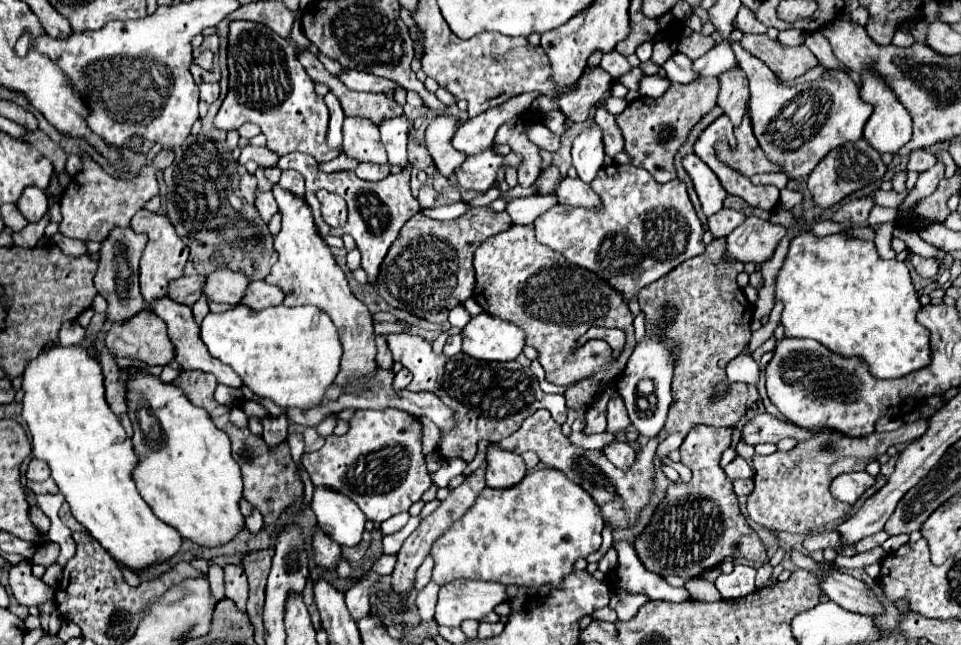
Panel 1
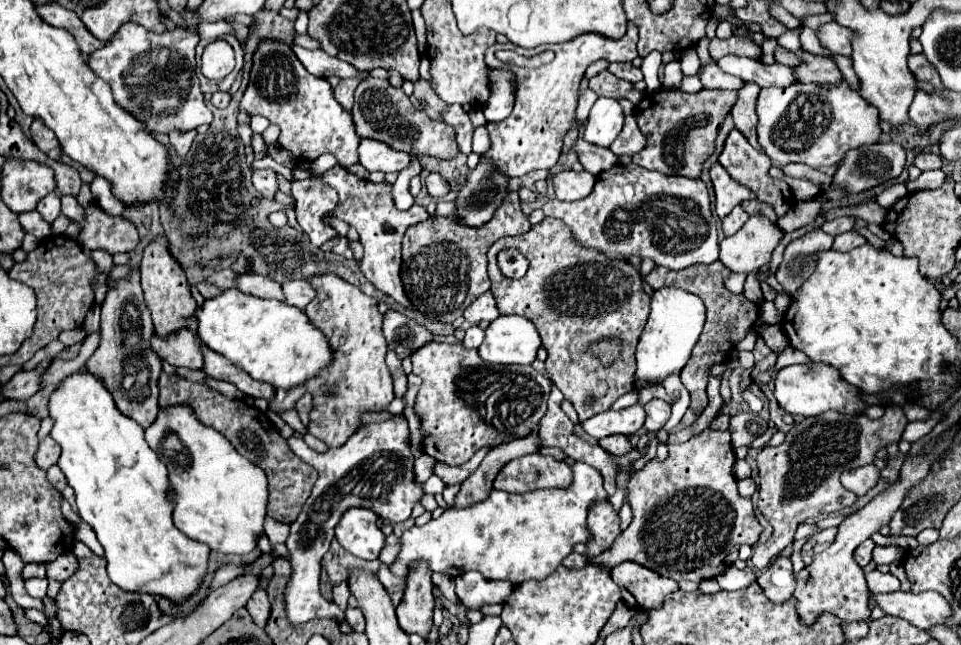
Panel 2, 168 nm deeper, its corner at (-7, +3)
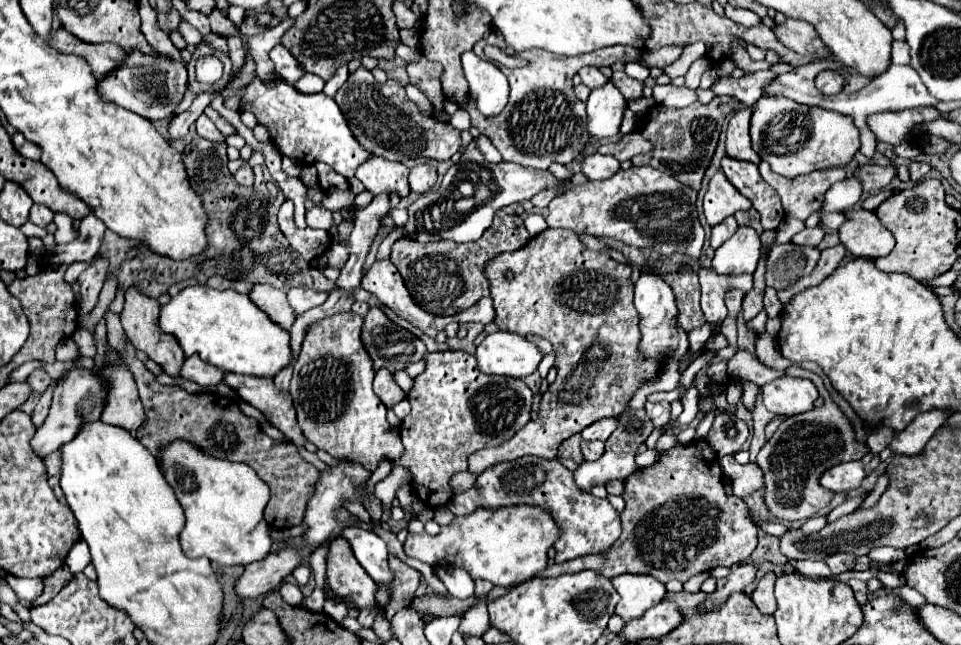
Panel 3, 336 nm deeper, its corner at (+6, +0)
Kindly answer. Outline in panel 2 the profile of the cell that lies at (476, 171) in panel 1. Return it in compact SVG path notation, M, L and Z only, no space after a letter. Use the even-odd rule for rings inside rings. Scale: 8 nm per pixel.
M627 23L627 33L621 39L609 39L599 33L583 33L571 41L547 45L551 51L555 51L555 59L549 65L541 65L537 69L511 67L519 81L515 109L511 117L499 123L487 123L491 147L485 157L493 161L493 167L505 177L521 177L533 169L553 169L563 149L563 137L573 125L577 89L585 69L597 59L633 61L637 57L635 45L637 27L633 23Z

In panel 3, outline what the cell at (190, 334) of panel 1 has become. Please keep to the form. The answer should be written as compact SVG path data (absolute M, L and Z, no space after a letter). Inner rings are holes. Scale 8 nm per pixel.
M226 374L224 384L234 388L240 398L258 408L294 446L304 446L306 438L296 422L296 410L288 392L278 390L272 378Z

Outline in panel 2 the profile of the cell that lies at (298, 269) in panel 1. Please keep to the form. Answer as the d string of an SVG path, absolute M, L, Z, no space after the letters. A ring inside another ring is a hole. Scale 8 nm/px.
M335 273L307 277L307 283L317 295L305 307L305 313L325 335L329 335L329 343L335 353L333 365L323 369L317 379L307 385L307 391L315 399L307 431L321 439L327 447L339 447L349 435L353 435L353 431L359 429L359 421L365 411L383 411L395 397L391 373L385 365L387 341L381 331L383 317L377 311L377 299L361 293L355 285Z

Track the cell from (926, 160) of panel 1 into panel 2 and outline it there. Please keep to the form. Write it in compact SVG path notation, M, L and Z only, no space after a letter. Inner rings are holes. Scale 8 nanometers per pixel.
M919 153L915 157L915 163L921 171L925 169L941 169L941 157L939 155L933 155L933 153Z

